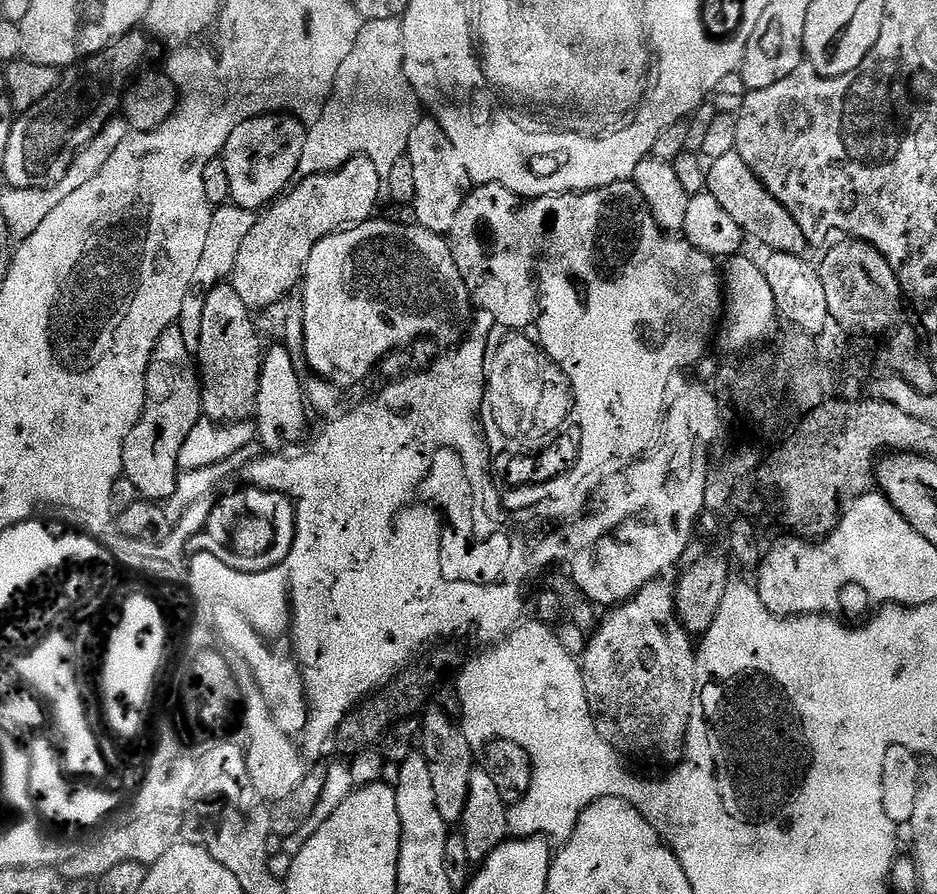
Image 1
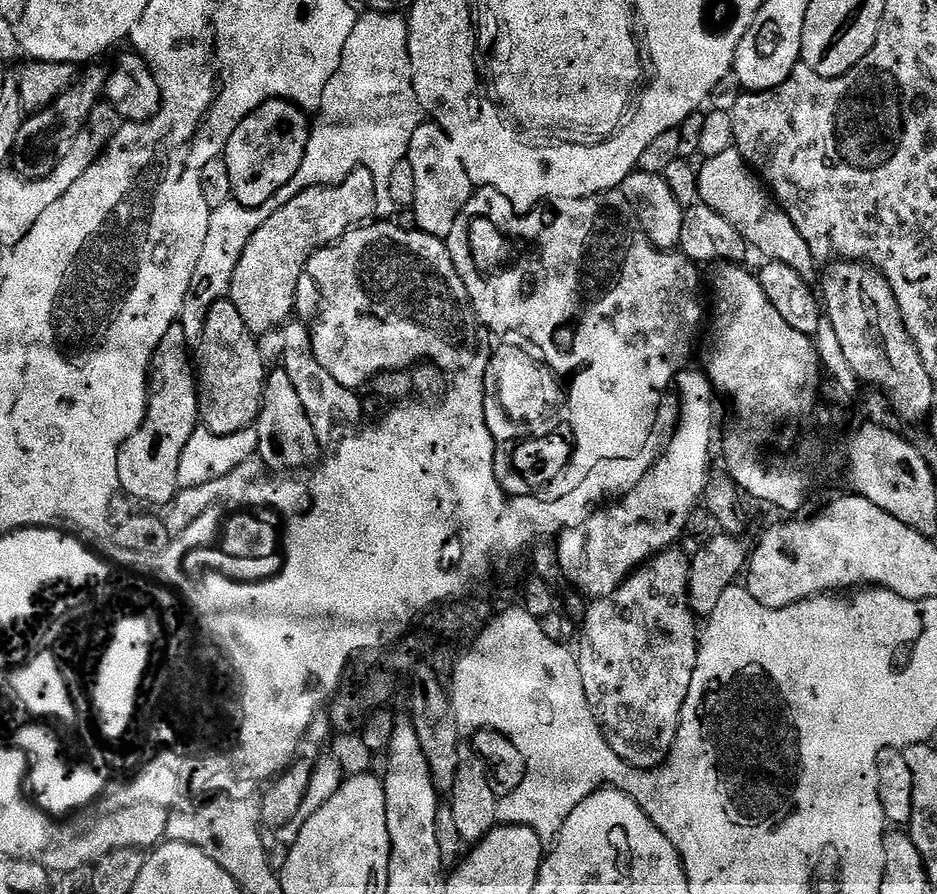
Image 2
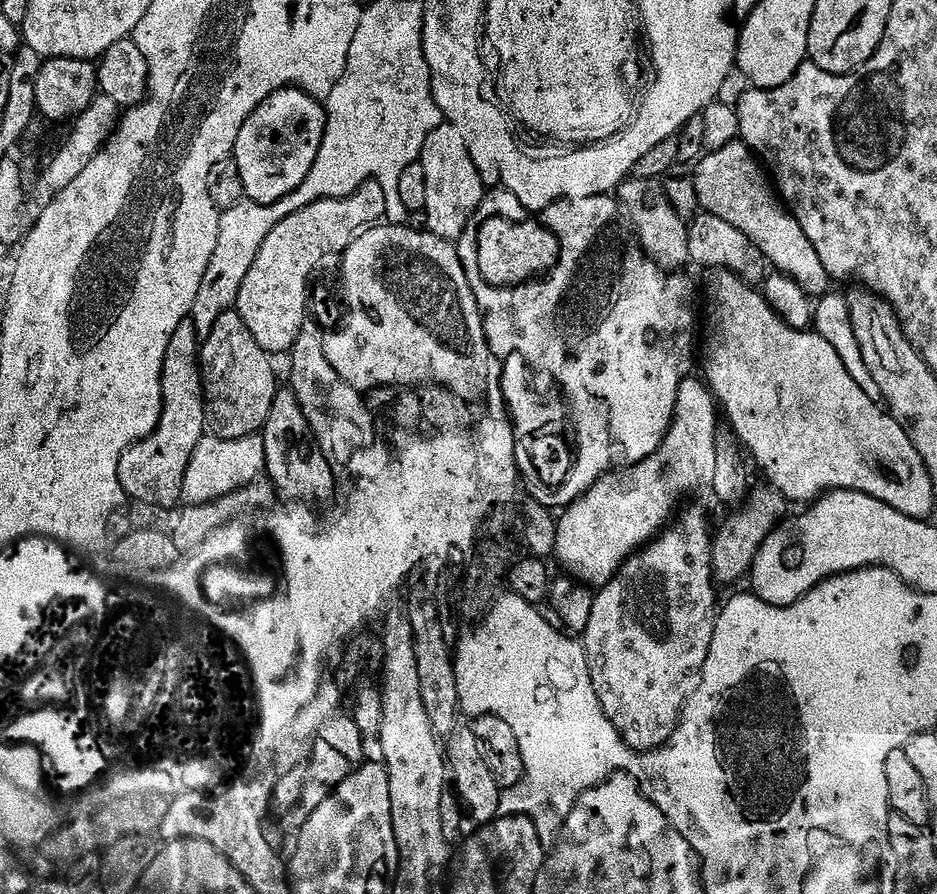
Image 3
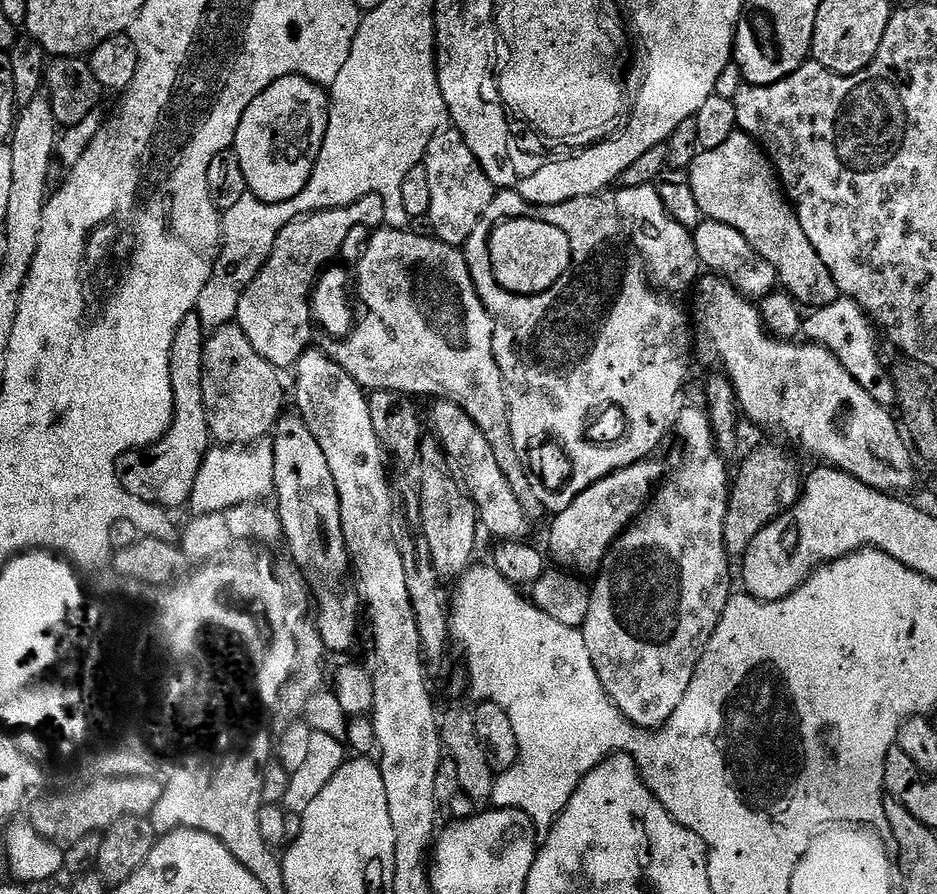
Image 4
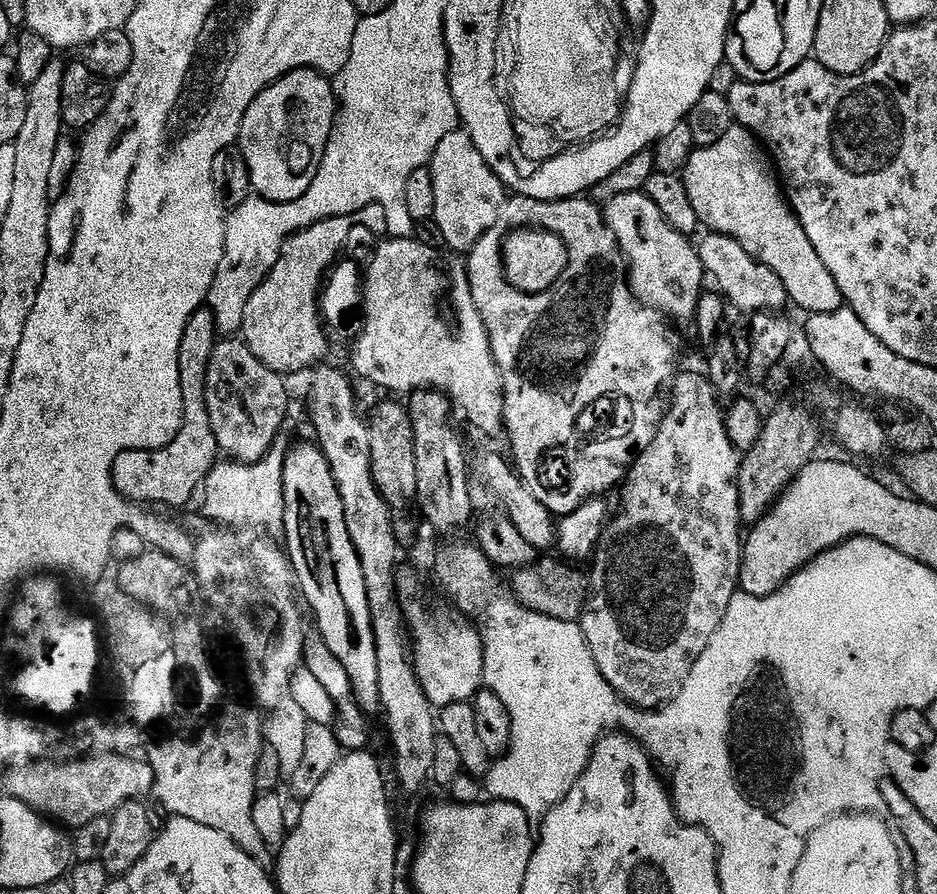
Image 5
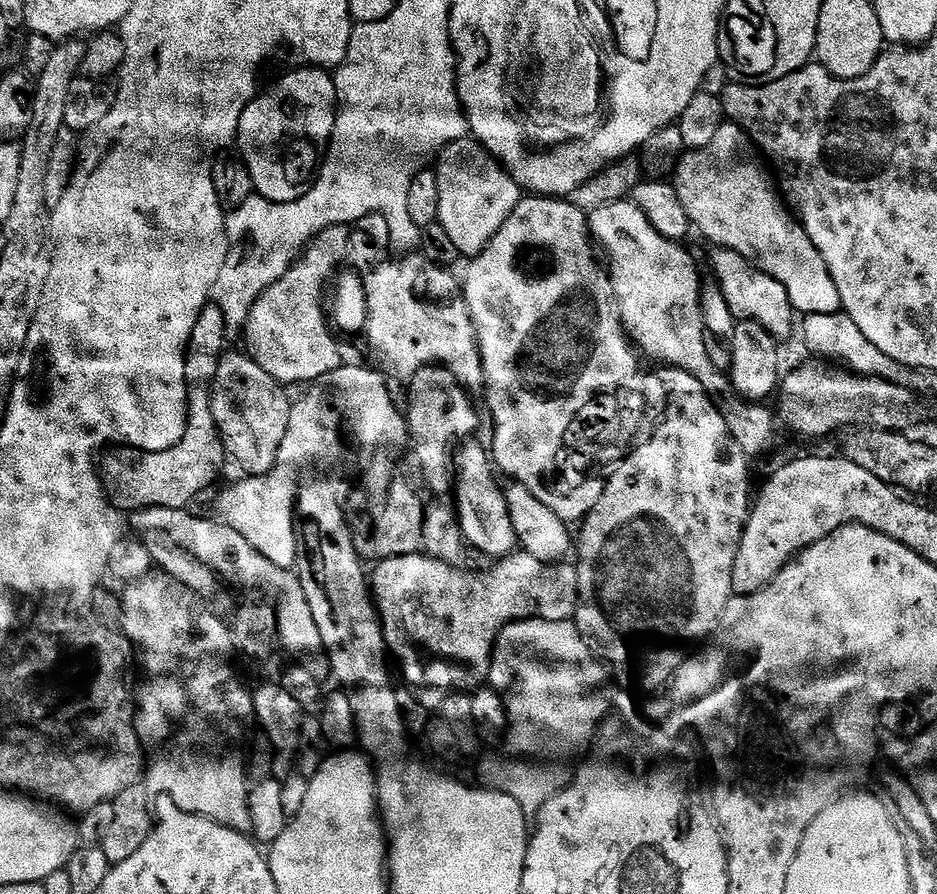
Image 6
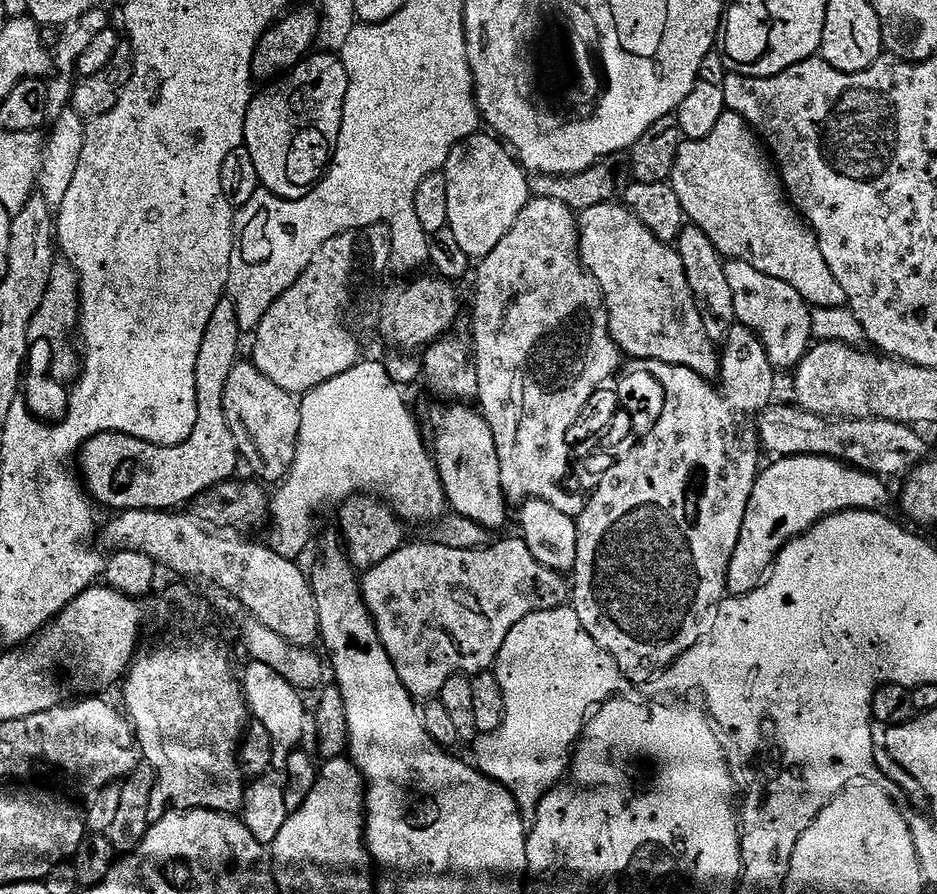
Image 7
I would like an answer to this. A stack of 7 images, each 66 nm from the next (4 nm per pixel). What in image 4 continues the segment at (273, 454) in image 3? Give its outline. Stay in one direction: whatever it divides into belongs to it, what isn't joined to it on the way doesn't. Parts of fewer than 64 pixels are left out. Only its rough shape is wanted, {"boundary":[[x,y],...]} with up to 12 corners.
{"boundary":[[281,415],[274,505],[314,575],[349,571],[339,496],[317,439]]}

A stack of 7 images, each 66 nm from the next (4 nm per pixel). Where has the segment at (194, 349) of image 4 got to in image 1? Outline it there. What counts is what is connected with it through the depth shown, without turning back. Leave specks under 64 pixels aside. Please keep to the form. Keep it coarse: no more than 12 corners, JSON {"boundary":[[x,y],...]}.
{"boundary":[[165,330],[146,402],[124,443],[123,479],[165,502],[202,419],[182,330]]}

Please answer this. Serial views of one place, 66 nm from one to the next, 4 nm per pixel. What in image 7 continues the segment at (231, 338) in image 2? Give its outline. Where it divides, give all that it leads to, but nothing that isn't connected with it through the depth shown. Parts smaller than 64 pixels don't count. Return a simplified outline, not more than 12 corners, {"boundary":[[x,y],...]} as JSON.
{"boundary":[[251,362],[226,378],[230,430],[261,481],[292,467],[300,405]]}

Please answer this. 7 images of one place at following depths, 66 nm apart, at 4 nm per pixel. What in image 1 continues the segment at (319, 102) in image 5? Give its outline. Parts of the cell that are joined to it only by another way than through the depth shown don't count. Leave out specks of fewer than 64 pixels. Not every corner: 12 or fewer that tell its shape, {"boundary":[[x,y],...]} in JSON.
{"boundary":[[255,116],[222,153],[231,203],[267,209],[297,179],[308,128]]}

